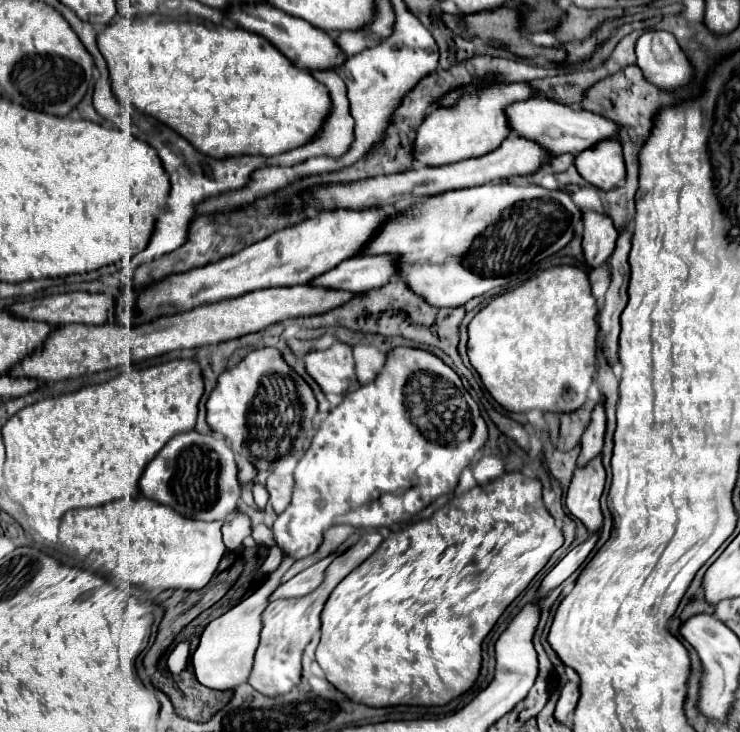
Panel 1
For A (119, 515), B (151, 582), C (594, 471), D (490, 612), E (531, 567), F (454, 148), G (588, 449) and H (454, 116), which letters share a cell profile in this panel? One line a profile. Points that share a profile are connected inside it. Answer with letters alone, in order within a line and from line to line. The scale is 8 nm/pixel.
A B
C
D E
F H
G

